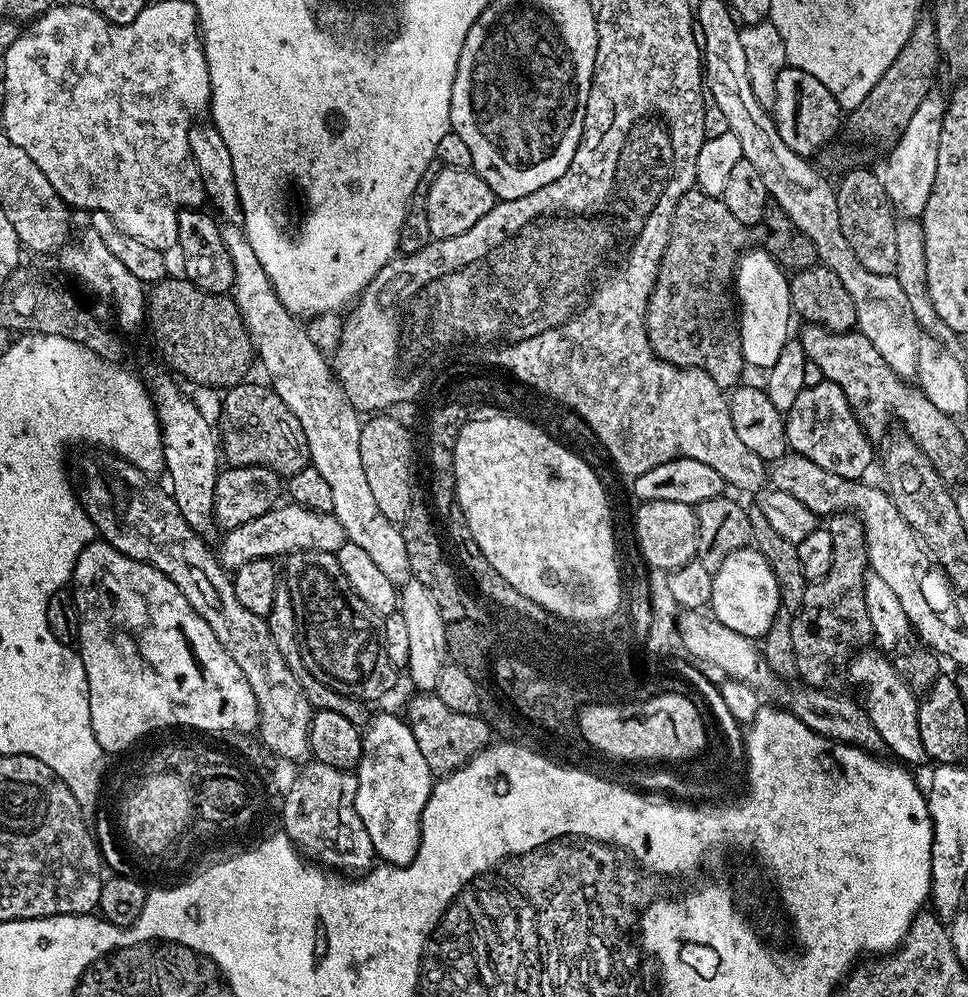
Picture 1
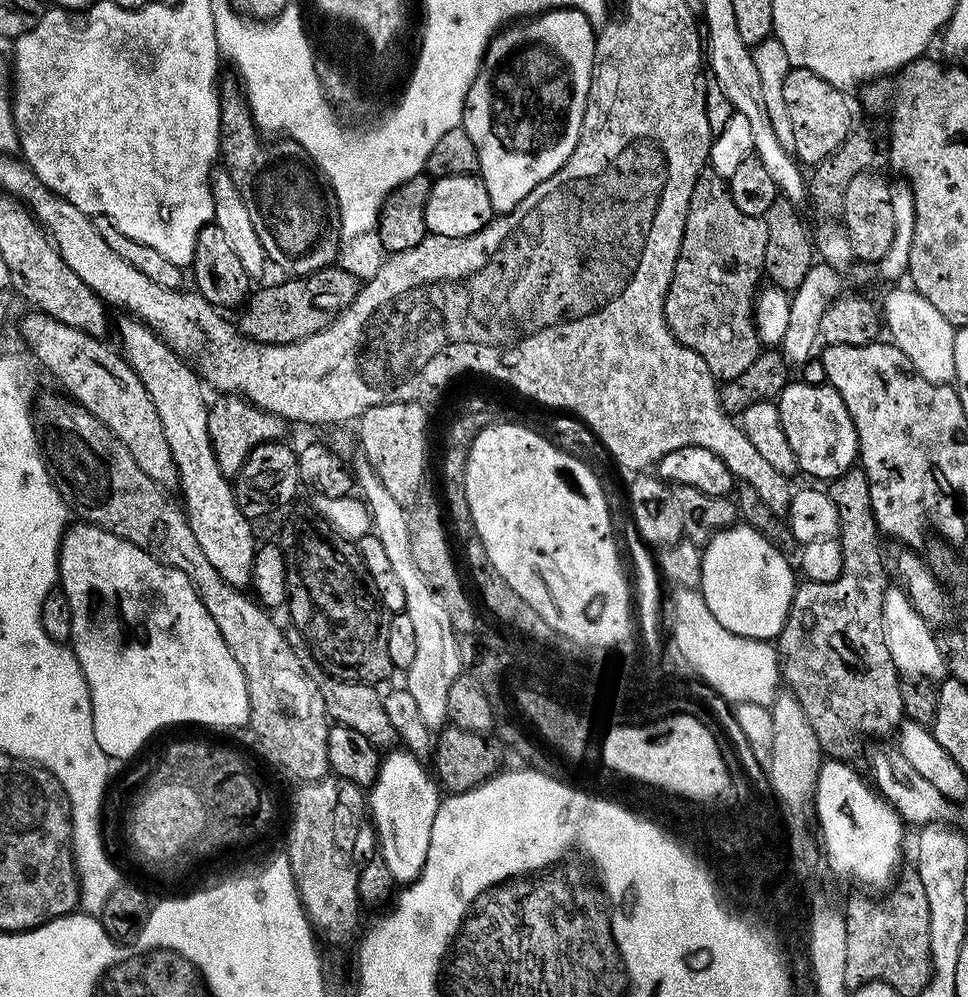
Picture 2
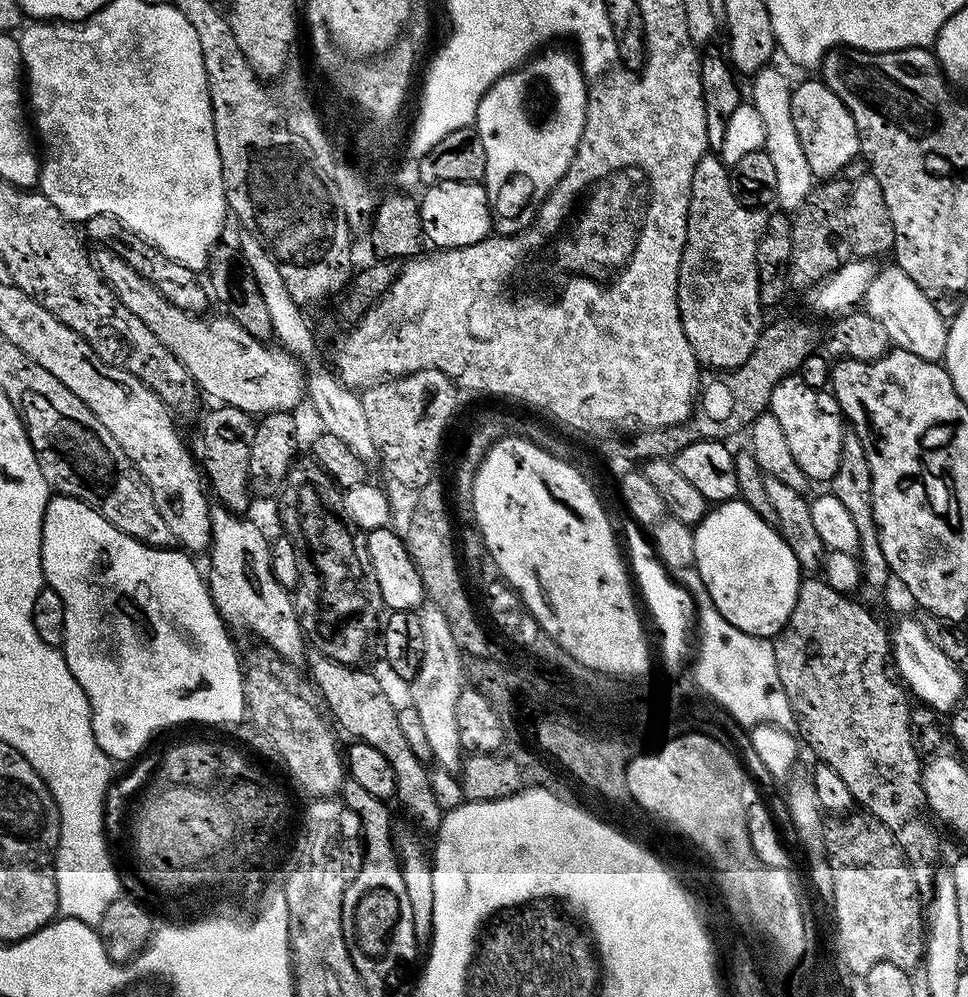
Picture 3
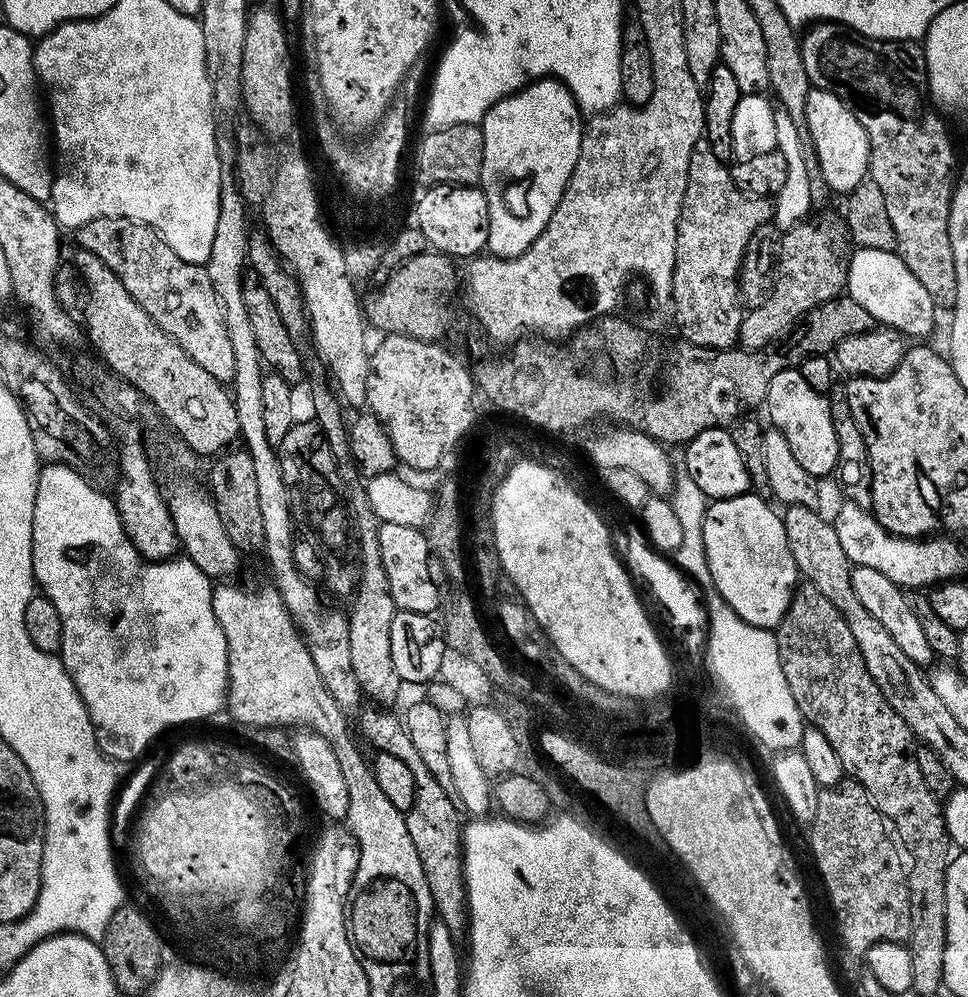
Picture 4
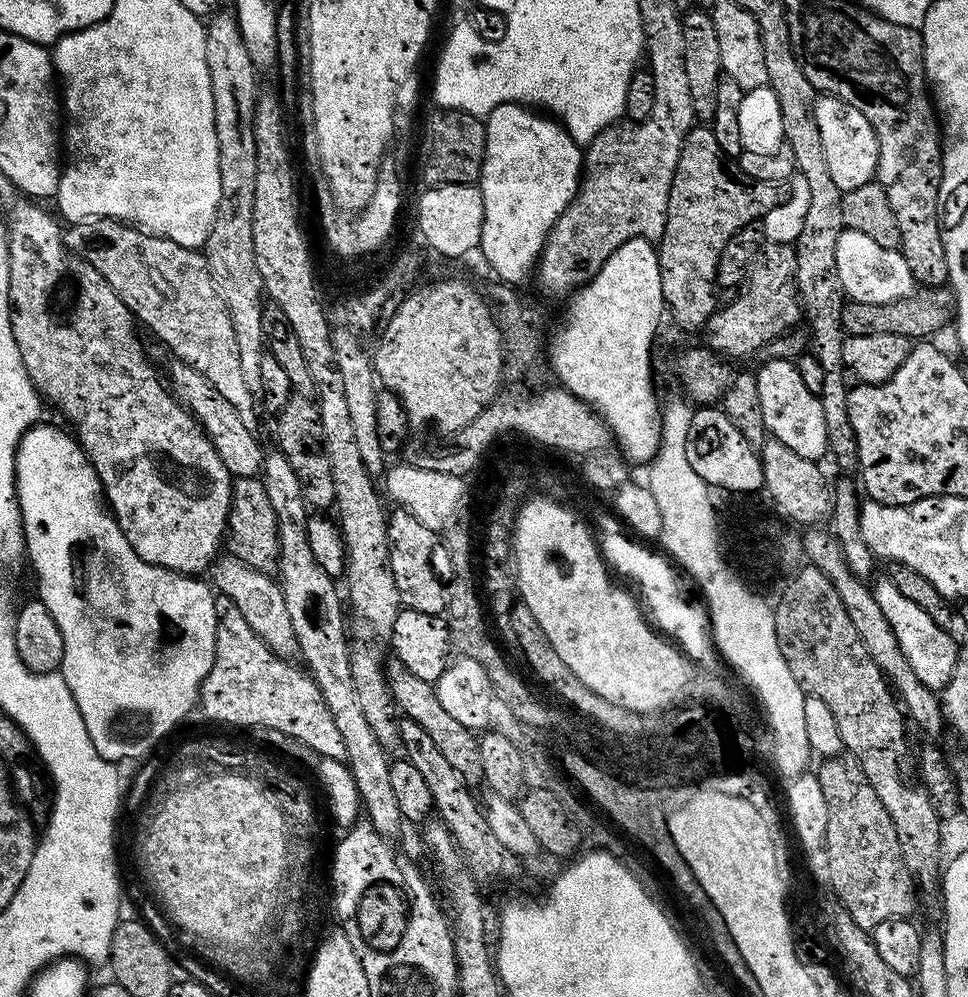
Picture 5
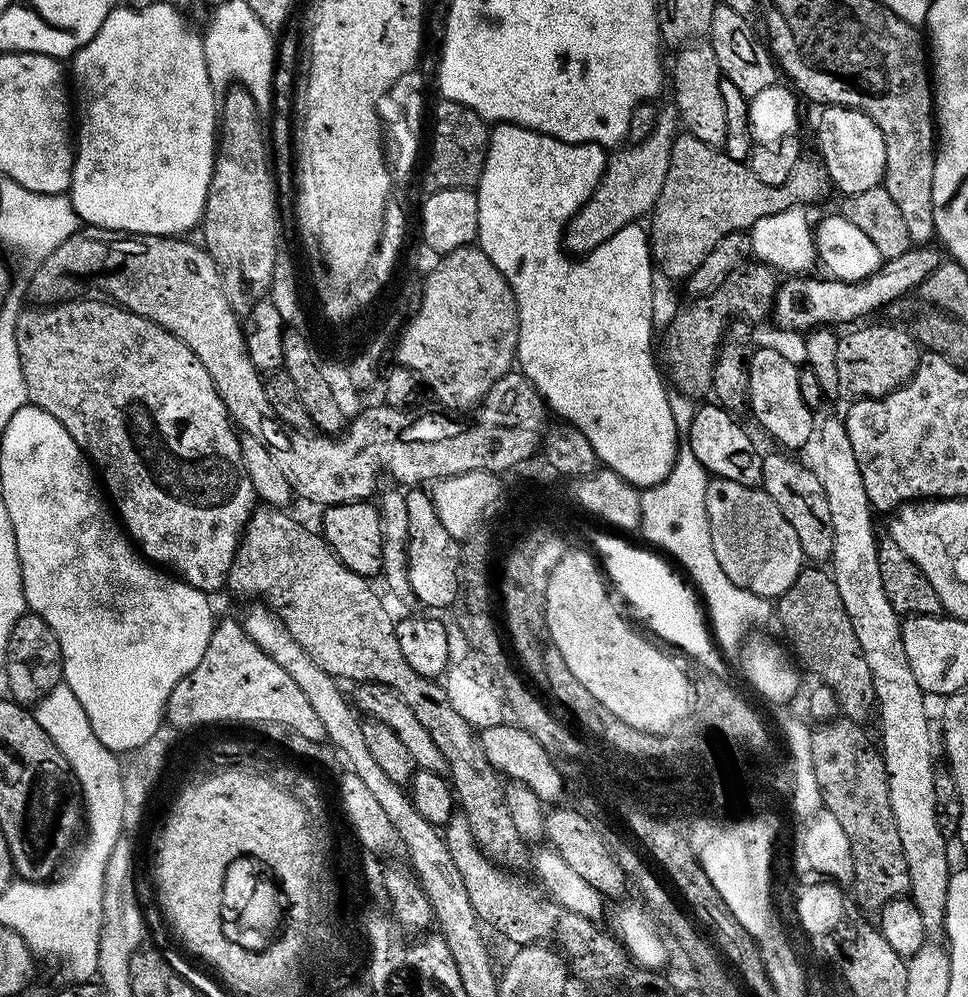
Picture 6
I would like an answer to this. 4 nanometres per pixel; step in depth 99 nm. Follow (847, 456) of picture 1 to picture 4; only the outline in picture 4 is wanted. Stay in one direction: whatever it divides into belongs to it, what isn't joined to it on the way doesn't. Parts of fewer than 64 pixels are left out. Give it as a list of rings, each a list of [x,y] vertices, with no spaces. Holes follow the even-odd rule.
[[[799,367],[774,374],[768,387],[766,409],[771,427],[778,429],[790,442],[790,450],[806,474],[823,478],[831,477],[838,462],[838,434],[834,434],[834,418],[830,418],[830,400],[825,393],[810,386],[800,373]]]

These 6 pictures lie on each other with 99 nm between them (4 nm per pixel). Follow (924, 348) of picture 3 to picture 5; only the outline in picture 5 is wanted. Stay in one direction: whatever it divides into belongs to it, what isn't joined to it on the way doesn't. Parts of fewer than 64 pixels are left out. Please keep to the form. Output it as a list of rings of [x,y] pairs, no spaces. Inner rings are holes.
[[[845,227],[838,234],[836,258],[838,276],[849,301],[858,304],[892,304],[895,300],[913,295],[914,277],[903,252],[895,248],[884,249],[856,229]]]

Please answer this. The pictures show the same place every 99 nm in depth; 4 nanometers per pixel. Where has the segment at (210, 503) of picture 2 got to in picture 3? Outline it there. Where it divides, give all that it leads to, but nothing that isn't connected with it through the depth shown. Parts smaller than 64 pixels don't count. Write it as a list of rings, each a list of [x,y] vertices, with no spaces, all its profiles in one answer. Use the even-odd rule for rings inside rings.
[[[219,506],[212,509],[212,565],[206,568],[208,589],[214,606],[229,629],[253,632],[289,665],[305,659],[306,641],[296,616],[294,596],[278,582],[272,569],[272,548],[264,532],[252,520]]]

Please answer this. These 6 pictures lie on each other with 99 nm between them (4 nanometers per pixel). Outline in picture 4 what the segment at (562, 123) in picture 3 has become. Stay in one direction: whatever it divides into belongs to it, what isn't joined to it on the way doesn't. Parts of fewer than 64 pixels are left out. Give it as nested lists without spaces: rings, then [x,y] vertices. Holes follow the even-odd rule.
[[[541,78],[532,81],[531,84],[521,88],[520,91],[515,92],[514,95],[505,96],[503,100],[499,100],[498,103],[484,115],[482,127],[484,129],[484,157],[482,158],[482,174],[480,175],[479,187],[484,189],[486,202],[490,210],[490,234],[488,235],[487,251],[501,260],[513,260],[515,256],[522,255],[522,253],[530,247],[534,242],[534,238],[538,238],[538,234],[542,234],[546,222],[550,222],[550,214],[554,214],[554,210],[566,190],[570,174],[574,170],[574,166],[580,157],[580,143],[584,137],[582,113],[578,105],[576,105],[575,98],[570,94],[570,90],[561,80]]]

